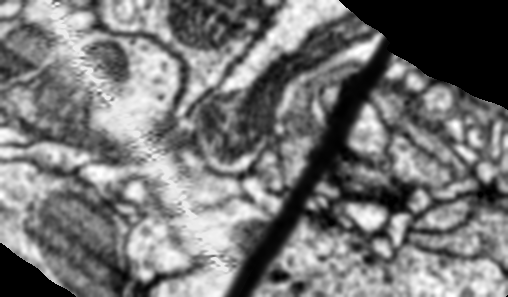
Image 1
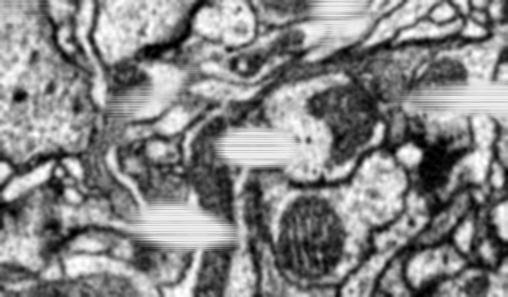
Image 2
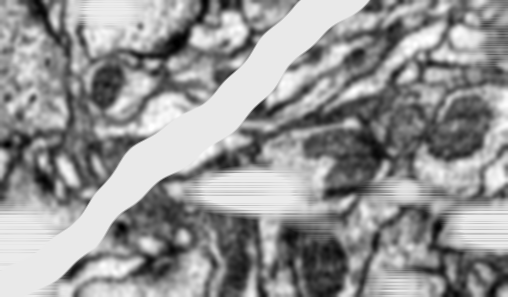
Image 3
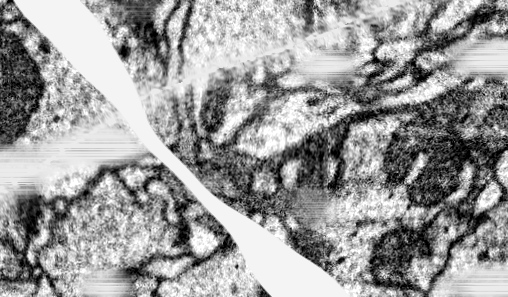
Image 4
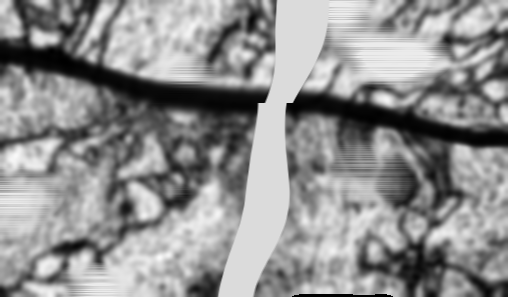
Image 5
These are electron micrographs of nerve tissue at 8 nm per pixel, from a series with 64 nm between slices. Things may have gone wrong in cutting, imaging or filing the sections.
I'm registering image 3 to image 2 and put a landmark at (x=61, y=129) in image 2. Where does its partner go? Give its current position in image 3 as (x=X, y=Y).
(x=39, y=104)

